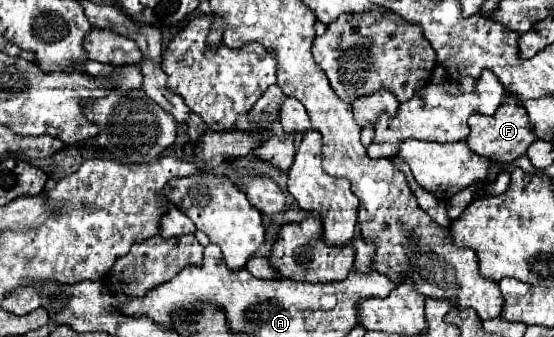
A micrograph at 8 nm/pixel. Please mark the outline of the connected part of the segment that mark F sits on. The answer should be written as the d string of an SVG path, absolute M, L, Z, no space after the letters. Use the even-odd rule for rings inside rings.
M504 102L492 118L482 114L472 114L468 124L470 124L470 134L466 138L466 144L470 146L470 150L478 156L486 156L502 164L512 164L516 158L526 154L532 142L538 140L534 130L530 130L530 120L524 106L518 102Z

